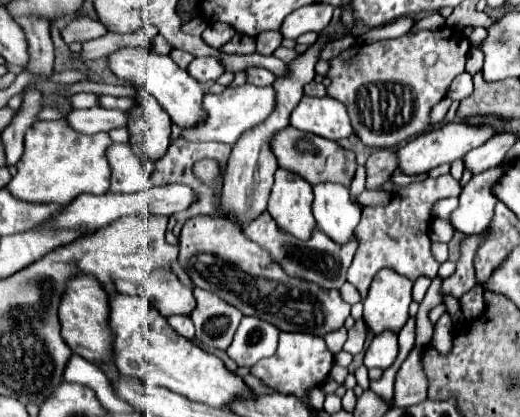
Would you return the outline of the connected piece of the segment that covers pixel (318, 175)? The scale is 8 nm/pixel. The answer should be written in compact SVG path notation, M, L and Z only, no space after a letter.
M285 127L283 131L279 131L275 135L273 153L279 161L279 167L285 167L285 169L301 175L311 185L331 181L331 183L341 183L341 185L349 187L353 181L353 173L357 169L357 159L355 159L353 151L339 147L339 143L335 143L335 141L329 141L329 139L323 139L313 133L293 129L293 127Z

